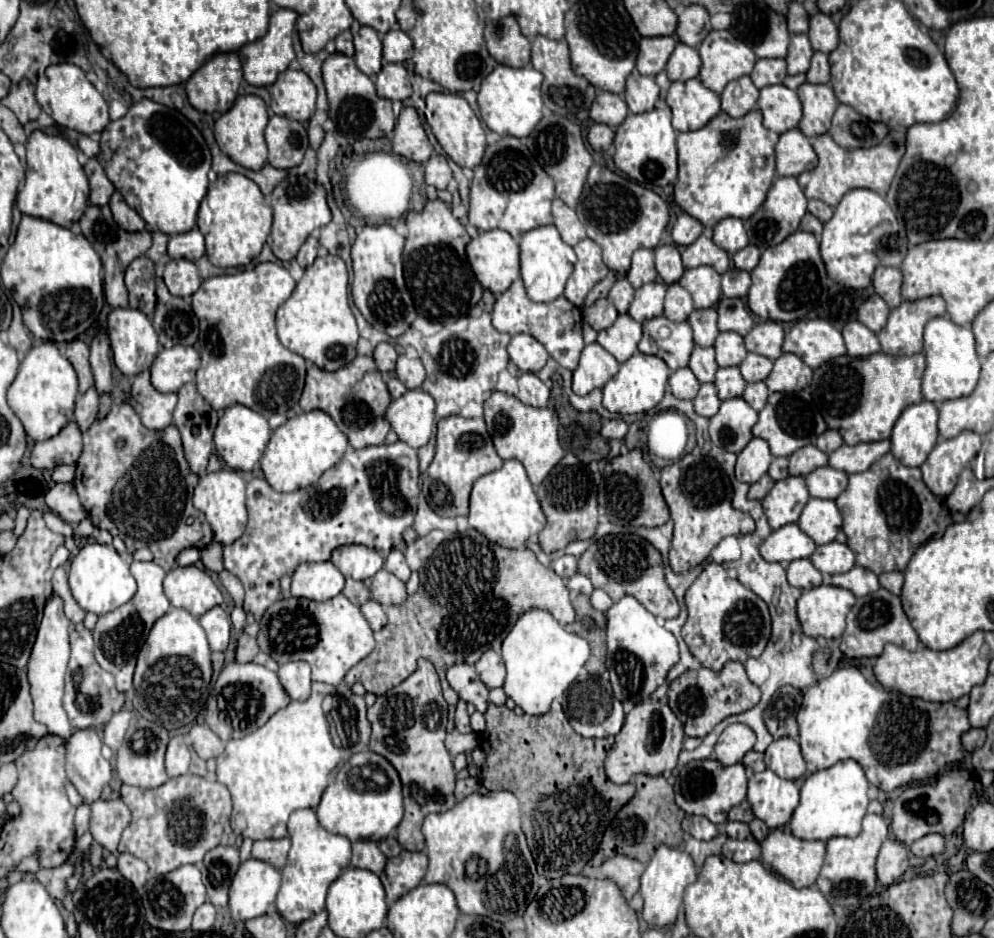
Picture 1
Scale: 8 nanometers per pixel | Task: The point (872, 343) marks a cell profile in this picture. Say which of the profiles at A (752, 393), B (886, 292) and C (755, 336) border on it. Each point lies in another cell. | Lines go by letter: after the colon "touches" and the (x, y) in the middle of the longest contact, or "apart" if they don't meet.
A: apart
B: apart
C: apart

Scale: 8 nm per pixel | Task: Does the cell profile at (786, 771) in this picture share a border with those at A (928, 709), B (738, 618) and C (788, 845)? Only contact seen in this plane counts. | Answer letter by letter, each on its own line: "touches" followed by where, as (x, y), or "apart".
A: touches (801, 753)
B: apart
C: apart

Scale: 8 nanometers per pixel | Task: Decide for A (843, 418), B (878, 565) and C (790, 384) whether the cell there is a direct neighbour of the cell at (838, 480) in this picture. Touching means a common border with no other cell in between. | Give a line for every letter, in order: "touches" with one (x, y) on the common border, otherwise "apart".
A: apart
B: touches (844, 488)
C: apart

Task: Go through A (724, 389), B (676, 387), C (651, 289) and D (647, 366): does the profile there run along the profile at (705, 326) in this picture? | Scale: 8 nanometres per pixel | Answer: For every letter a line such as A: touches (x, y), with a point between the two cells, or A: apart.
A: apart
B: apart
C: apart
D: apart

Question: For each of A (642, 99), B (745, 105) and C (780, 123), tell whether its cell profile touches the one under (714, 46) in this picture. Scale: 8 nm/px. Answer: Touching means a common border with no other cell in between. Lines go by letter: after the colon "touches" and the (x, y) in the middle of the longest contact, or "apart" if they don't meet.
A: apart
B: touches (731, 81)
C: apart

